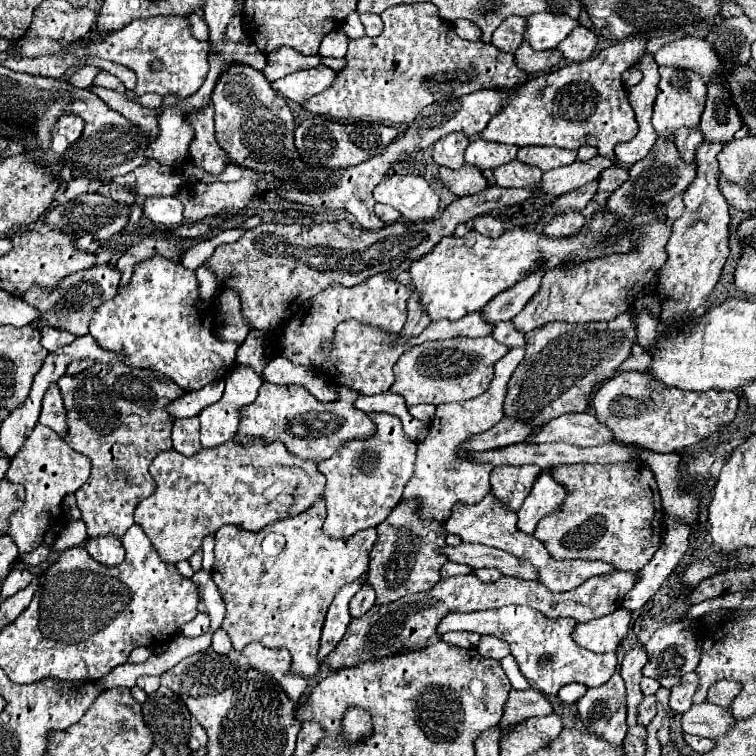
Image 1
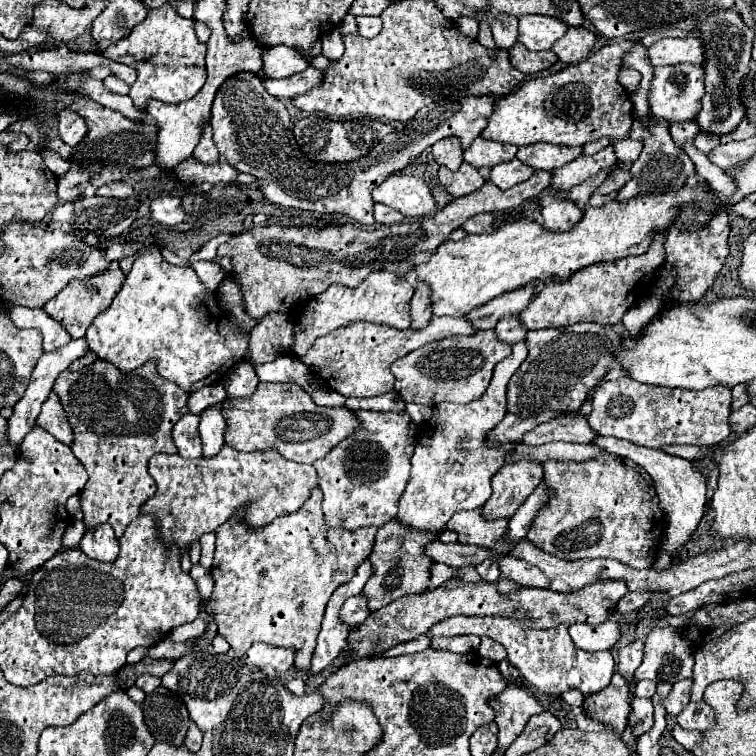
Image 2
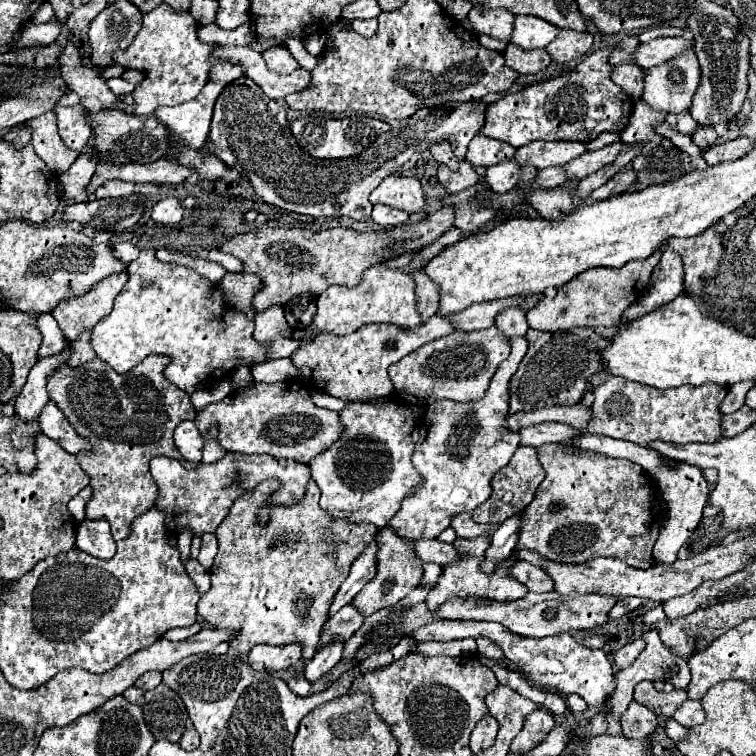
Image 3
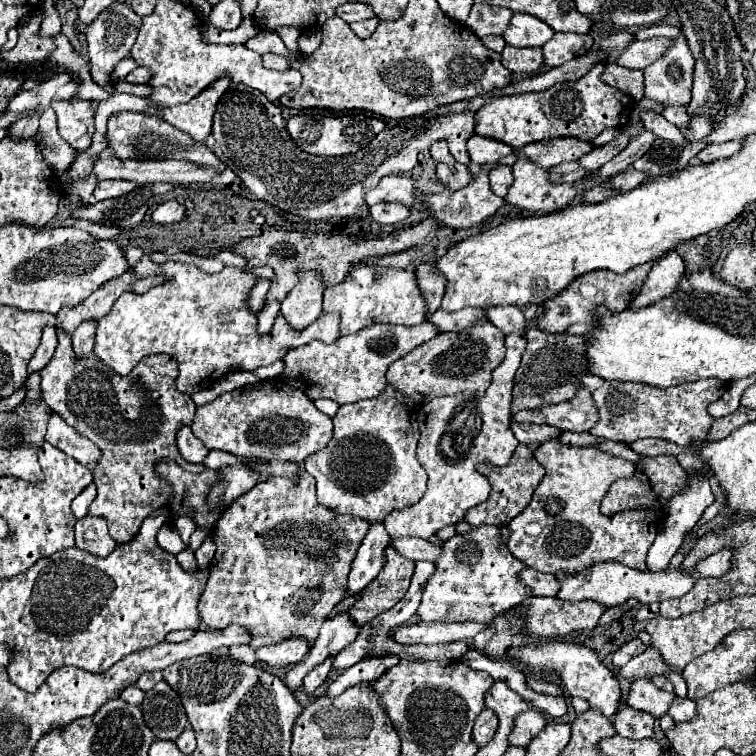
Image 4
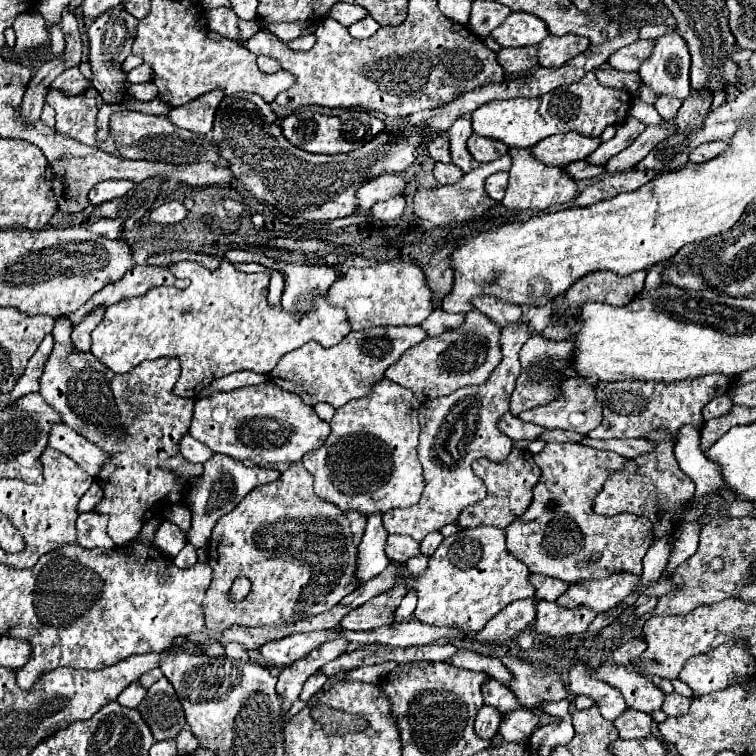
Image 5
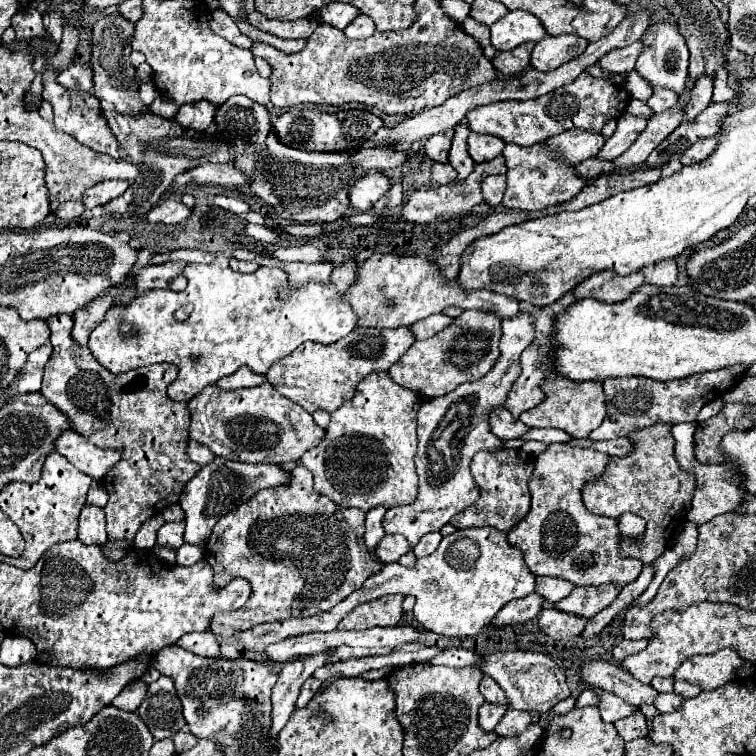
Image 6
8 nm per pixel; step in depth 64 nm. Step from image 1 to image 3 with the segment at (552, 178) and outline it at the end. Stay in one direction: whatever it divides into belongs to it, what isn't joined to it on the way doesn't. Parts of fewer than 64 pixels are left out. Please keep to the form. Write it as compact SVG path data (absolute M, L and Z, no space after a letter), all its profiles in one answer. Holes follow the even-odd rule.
M616 142L616 144L610 144L610 146L604 146L600 150L594 150L594 152L584 152L582 156L574 158L572 162L566 164L566 174L568 174L568 182L574 182L574 180L582 180L584 176L600 170L602 166L610 164L616 160L616 156L620 154L622 150L622 142Z

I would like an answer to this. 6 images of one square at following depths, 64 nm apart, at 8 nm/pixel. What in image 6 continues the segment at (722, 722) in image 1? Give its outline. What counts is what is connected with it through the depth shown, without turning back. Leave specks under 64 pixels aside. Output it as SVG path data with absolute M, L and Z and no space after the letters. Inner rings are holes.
M666 692L666 694L658 694L652 704L658 712L674 712L682 704L682 700L684 698L678 696L676 692Z

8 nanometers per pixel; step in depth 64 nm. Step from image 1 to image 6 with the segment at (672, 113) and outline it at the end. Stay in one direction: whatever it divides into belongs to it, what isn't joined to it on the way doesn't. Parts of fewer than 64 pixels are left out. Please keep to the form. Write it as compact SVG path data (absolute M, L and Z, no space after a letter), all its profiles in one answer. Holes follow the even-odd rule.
M658 22L650 24L650 28L640 38L644 44L638 60L636 60L636 72L650 82L650 86L662 86L672 88L676 94L684 90L684 84L688 80L688 48L684 36L680 36L676 24L670 22Z

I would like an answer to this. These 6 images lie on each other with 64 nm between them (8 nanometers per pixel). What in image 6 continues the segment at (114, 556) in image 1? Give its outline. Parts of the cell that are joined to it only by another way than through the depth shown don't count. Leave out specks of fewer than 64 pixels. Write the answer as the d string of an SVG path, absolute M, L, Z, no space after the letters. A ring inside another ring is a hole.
M84 504L80 512L80 528L78 538L84 544L106 544L106 516L100 506Z

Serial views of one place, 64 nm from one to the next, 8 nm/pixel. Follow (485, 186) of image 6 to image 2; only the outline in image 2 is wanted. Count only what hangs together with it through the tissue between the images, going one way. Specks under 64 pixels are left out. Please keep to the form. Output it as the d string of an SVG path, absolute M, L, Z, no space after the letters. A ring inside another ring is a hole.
M510 160L504 164L496 164L490 170L490 182L496 184L500 190L508 190L524 180L528 180L534 174L532 168L528 168L526 164L522 164L520 160Z

